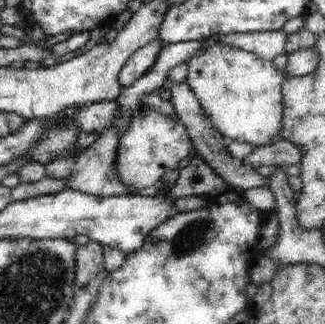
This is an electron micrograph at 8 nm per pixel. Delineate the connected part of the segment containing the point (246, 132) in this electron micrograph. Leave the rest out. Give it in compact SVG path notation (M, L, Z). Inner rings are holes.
M209 41L209 45L200 52L197 52L188 62L188 74L185 78L185 83L191 88L191 91L198 99L199 105L204 110L205 116L212 122L214 129L217 129L225 138L229 138L230 141L238 141L238 143L250 143L254 147L264 147L266 143L272 141L272 137L278 137L281 135L282 129L282 113L283 113L283 83L286 81L282 76L282 73L276 67L274 67L271 61L260 59L260 57L252 54L248 51L240 50L240 48L228 46L224 43L216 43L215 41Z

